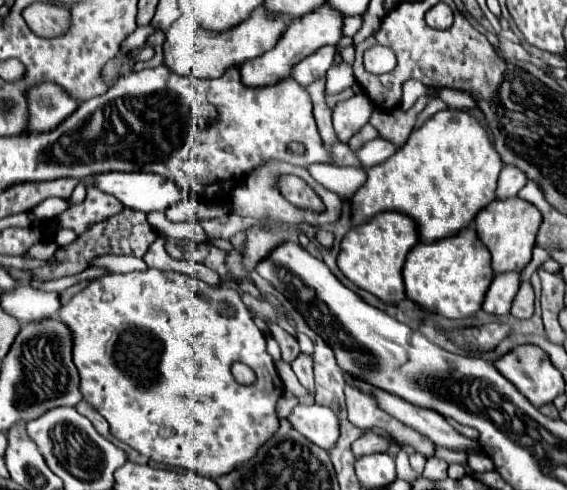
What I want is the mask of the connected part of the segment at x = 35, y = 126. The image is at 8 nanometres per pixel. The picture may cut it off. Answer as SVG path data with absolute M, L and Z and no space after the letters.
M38 82L30 86L26 94L26 104L28 104L28 126L24 128L26 134L46 134L54 130L78 106L76 98L72 98L54 82Z

